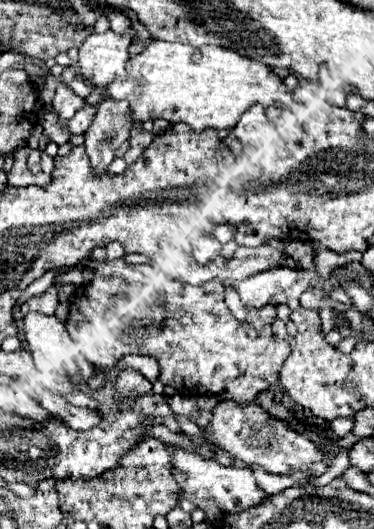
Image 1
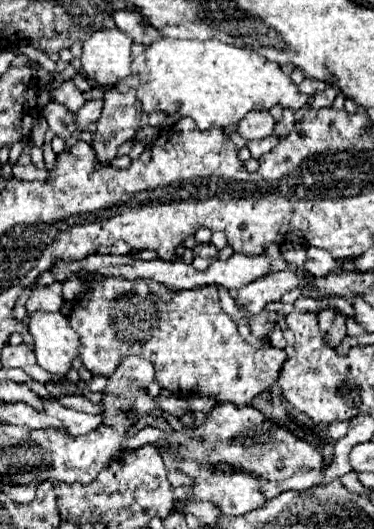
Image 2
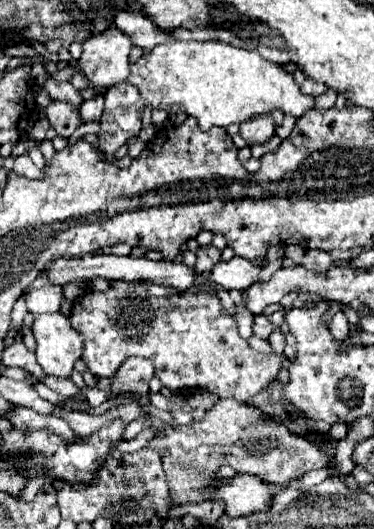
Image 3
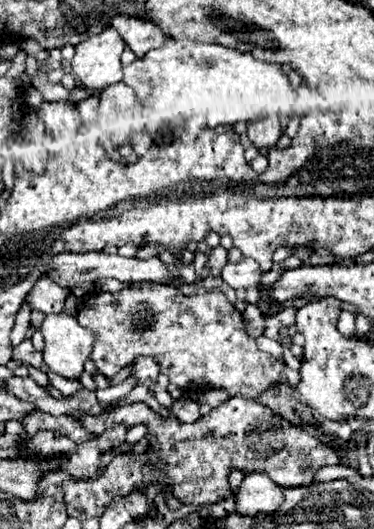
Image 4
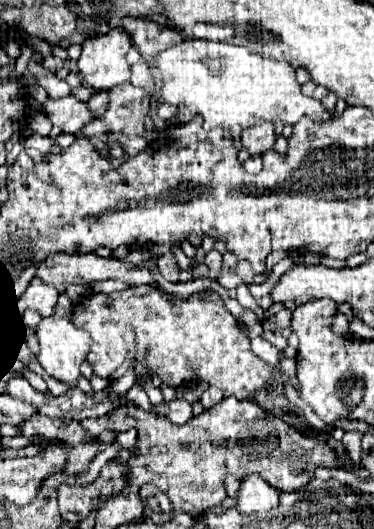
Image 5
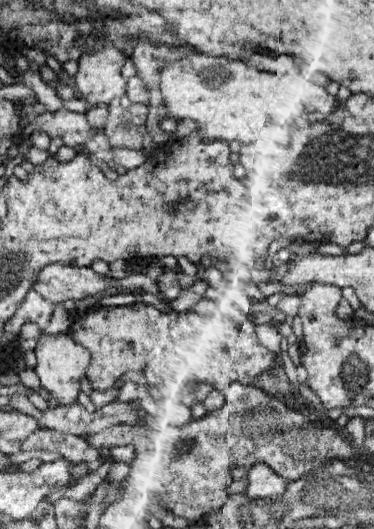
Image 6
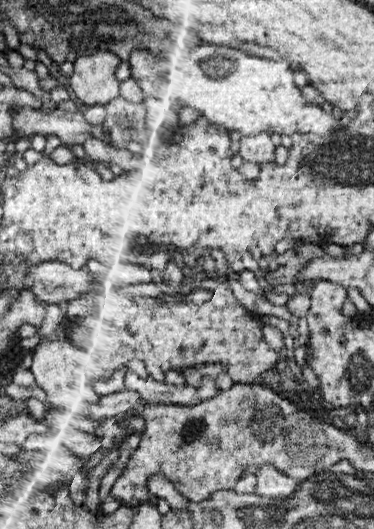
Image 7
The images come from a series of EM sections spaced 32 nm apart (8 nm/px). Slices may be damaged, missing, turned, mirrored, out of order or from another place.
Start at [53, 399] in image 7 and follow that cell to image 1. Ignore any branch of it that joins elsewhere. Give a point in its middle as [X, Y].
[53, 346]

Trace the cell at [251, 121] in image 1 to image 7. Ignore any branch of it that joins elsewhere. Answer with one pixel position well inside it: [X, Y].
[259, 150]

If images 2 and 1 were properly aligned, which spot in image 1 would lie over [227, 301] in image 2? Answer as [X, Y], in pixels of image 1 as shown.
[231, 297]

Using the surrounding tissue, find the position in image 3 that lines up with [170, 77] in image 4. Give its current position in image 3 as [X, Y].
[177, 75]

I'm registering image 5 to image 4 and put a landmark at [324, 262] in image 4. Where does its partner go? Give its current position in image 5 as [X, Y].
[317, 263]

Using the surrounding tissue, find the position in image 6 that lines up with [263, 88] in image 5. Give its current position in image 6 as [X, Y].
[260, 102]

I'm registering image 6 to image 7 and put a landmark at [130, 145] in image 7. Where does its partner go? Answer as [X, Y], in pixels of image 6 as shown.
[134, 144]

